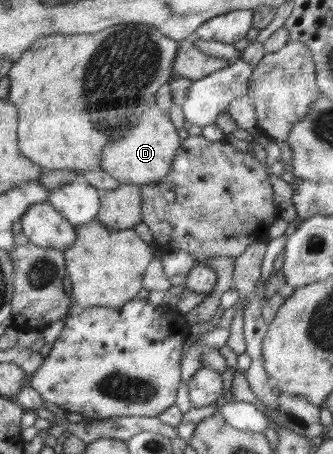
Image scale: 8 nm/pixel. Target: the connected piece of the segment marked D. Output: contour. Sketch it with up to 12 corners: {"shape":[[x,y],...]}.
{"shape":[[155,102],[98,168],[125,184],[160,181],[181,141]]}

